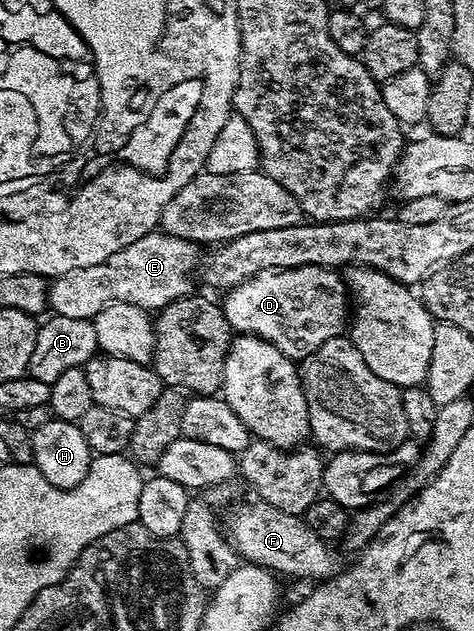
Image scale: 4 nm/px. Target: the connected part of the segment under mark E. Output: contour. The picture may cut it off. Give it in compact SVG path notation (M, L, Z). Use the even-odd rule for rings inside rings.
M154 229L148 235L139 237L131 245L127 245L119 253L107 257L99 265L87 265L83 269L71 269L71 273L56 276L49 283L49 311L53 315L63 317L79 317L92 319L98 315L108 303L130 303L136 307L144 307L150 313L156 313L171 301L182 299L194 290L192 271L198 270L202 262L202 248L192 239L184 239L181 235L166 235L160 229Z

